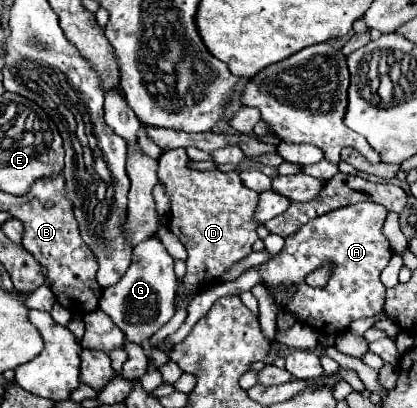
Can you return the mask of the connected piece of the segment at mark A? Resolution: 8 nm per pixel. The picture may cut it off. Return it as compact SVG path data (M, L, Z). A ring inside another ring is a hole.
M362 202L362 204L352 204L352 206L344 206L340 210L332 210L330 214L322 214L314 220L310 220L308 224L304 224L296 234L286 238L284 248L268 262L264 262L260 266L260 282L264 286L270 288L294 288L292 298L286 304L286 310L300 322L310 324L312 328L316 328L322 334L342 334L348 324L352 320L364 318L364 316L374 316L376 312L382 310L384 306L384 294L386 294L386 286L380 280L380 272L388 266L392 250L388 240L382 234L382 224L386 218L388 210L384 206L372 204L372 202ZM324 262L334 262L334 272L328 280L328 284L324 288L312 288L306 284L306 276L322 266Z

